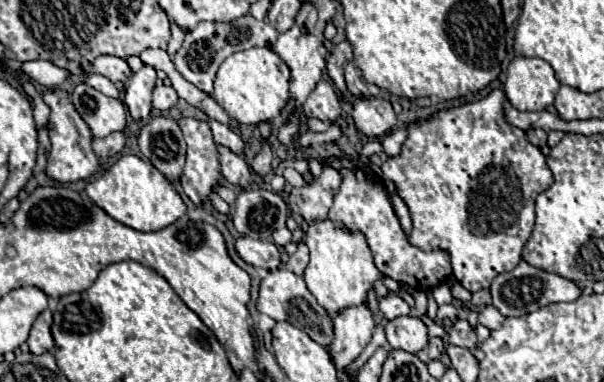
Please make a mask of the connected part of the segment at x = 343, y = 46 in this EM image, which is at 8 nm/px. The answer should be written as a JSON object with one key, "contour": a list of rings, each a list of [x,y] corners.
{"contour":[[[347,40],[339,42],[339,44],[331,50],[331,54],[329,54],[329,58],[327,58],[327,72],[329,72],[331,80],[333,80],[333,84],[335,84],[345,96],[349,96],[349,92],[347,92],[347,86],[345,86],[345,80],[343,80],[343,66],[345,66],[351,58],[353,58],[353,52],[351,52],[351,44],[349,44]]]}

